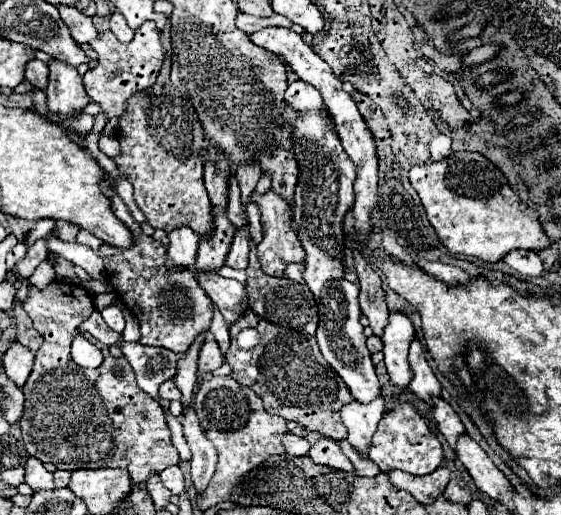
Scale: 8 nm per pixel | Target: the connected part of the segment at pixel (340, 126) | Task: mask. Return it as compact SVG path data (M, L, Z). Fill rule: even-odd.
M268 27L268 29L260 29L256 31L254 35L250 35L252 43L282 57L290 69L298 75L298 79L314 85L322 97L324 97L324 103L336 123L336 131L338 131L338 137L344 145L344 151L350 155L350 159L354 161L356 165L356 183L354 183L354 207L352 207L352 213L354 213L354 219L356 219L356 229L360 235L366 235L370 233L370 211L376 203L376 181L378 181L378 157L376 157L376 145L374 145L374 139L372 139L372 133L366 129L366 123L354 103L354 99L350 97L350 93L346 93L342 89L342 81L332 73L330 65L326 61L322 61L320 55L316 55L312 51L310 45L304 43L302 35L294 33L292 29L284 29L284 27Z

